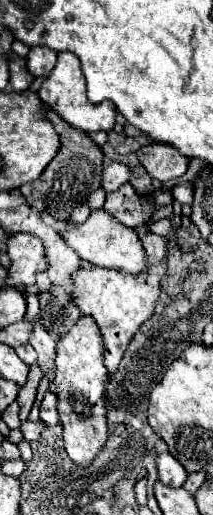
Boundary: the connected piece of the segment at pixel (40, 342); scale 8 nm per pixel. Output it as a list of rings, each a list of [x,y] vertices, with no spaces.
[[[35,327],[29,343],[39,353],[37,365],[43,369],[43,373],[47,373],[51,377],[53,375],[53,359],[55,359],[55,339],[43,327]]]

